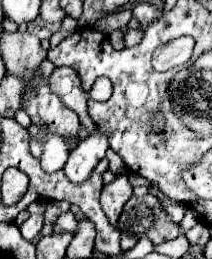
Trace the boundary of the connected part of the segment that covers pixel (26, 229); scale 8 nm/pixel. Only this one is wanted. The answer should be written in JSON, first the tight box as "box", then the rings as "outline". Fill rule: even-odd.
{"box":[19,215,43,241],"outline":[[[31,215],[25,223],[19,225],[19,231],[27,241],[31,241],[41,231],[41,227],[43,227],[43,215]]]}

